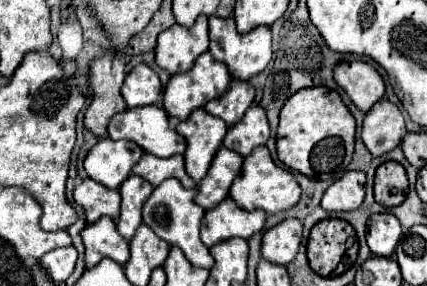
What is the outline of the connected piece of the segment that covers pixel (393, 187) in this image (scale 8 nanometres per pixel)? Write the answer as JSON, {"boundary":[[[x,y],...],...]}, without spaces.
{"boundary":[[[384,162],[376,170],[374,178],[374,198],[382,206],[398,206],[406,198],[408,192],[408,178],[406,170],[398,162]]]}

